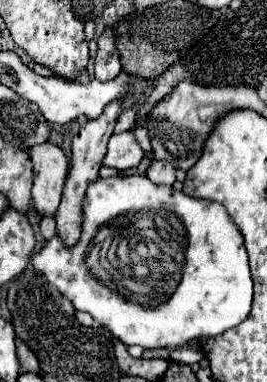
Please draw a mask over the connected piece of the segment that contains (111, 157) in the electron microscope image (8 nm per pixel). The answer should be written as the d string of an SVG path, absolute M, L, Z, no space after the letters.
M122 131L122 133L114 133L114 137L110 137L104 165L116 167L116 169L132 169L140 163L142 157L144 157L144 151L138 145L134 133Z

